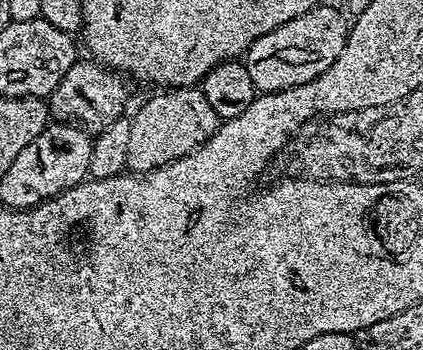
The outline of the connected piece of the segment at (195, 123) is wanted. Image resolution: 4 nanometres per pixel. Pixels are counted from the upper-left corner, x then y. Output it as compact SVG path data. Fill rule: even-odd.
M187 87L184 89L163 88L158 91L155 97L150 97L130 117L130 133L128 142L128 163L127 170L135 175L145 175L165 165L171 165L176 159L186 155L192 155L201 145L206 145L208 139L218 130L220 119L208 99L204 99L201 88Z

